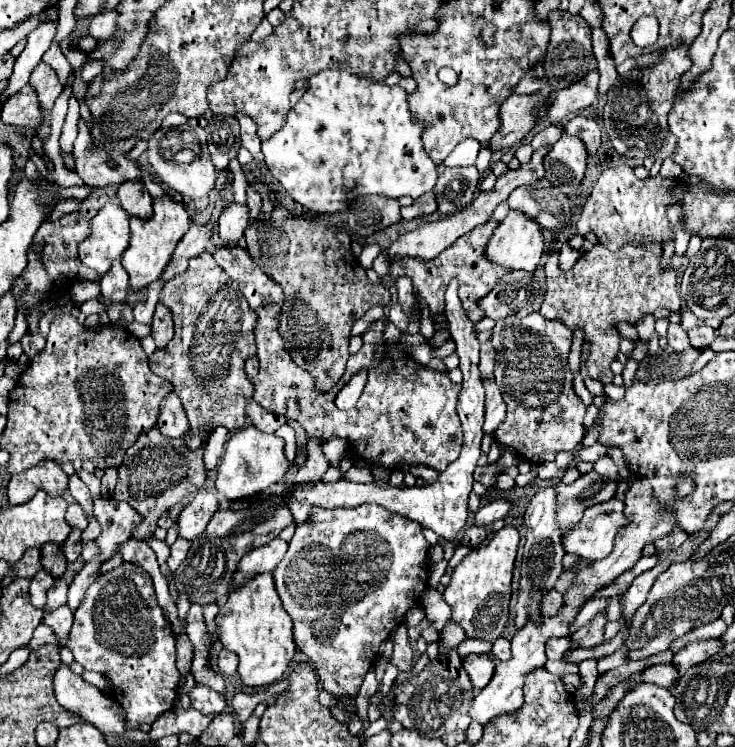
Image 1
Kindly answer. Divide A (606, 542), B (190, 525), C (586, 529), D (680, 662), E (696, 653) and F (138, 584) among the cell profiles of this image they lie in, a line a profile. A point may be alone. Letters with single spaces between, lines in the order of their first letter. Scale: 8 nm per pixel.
A C
B
D E
F

